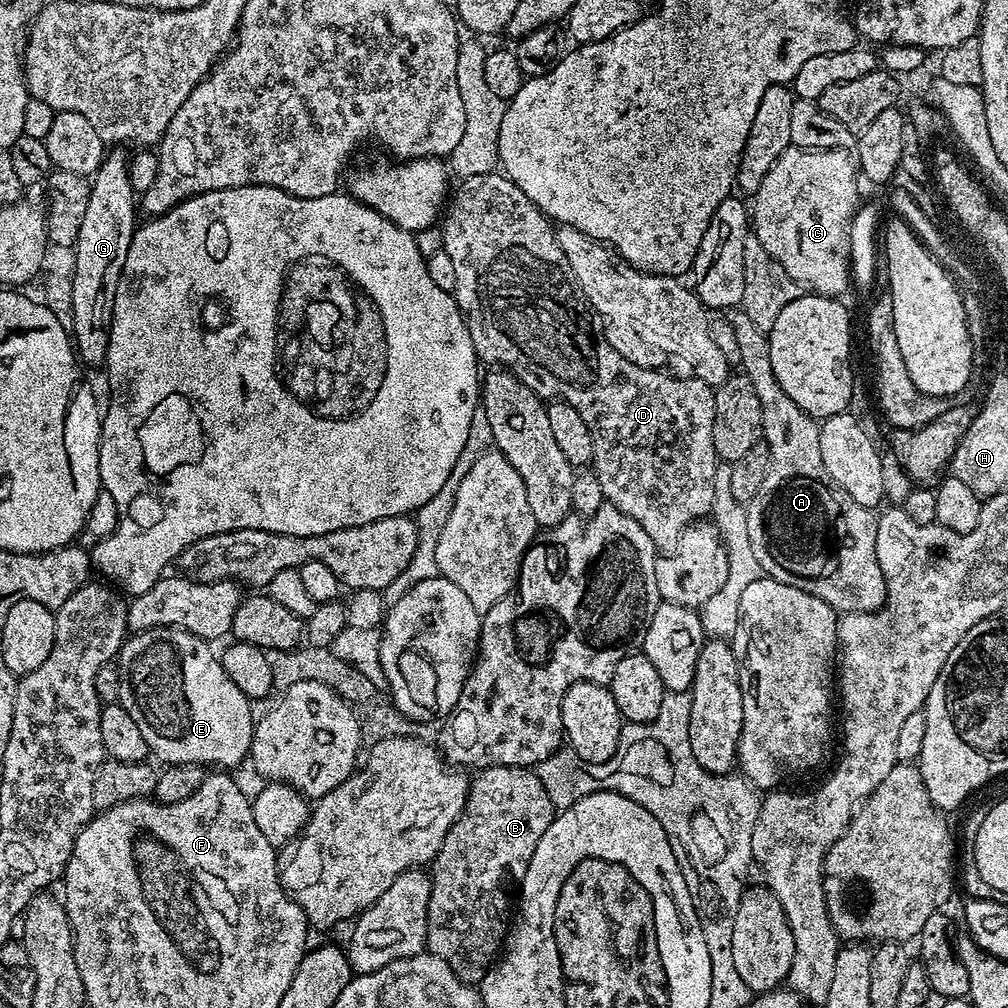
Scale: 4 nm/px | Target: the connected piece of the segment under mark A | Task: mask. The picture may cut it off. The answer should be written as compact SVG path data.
M736 310L730 316L734 326L734 334L738 337L740 351L739 367L746 378L752 380L754 394L758 394L758 402L762 406L762 440L768 446L768 471L764 481L754 494L754 498L746 505L748 517L747 529L750 534L750 548L758 560L763 575L770 580L786 582L786 586L798 586L798 590L806 590L822 602L836 609L837 613L877 612L884 607L884 575L882 566L878 566L876 553L877 513L866 506L858 506L830 474L826 474L826 466L822 462L822 446L818 446L820 424L815 416L806 414L782 386L778 386L778 378L774 378L774 366L770 363L770 346L768 333L758 330L750 318L742 310Z

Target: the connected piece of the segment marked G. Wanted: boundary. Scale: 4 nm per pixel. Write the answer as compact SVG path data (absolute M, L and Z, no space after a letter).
M112 150L105 155L96 175L91 177L90 202L82 218L82 230L74 245L76 265L70 270L73 284L73 328L70 339L81 365L103 365L108 358L108 325L112 322L114 294L126 266L132 235L136 233L138 200L128 173L129 157Z

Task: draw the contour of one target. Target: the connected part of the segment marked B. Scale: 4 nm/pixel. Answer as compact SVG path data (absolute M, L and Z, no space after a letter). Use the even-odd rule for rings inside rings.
M484 766L470 780L464 811L448 827L436 857L430 862L432 893L428 902L428 925L432 934L460 934L470 946L484 952L499 951L508 932L508 891L515 889L524 879L534 846L552 825L554 809L546 794L546 786L537 778L535 771L506 766Z

